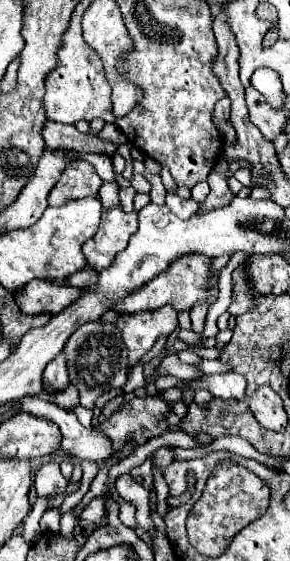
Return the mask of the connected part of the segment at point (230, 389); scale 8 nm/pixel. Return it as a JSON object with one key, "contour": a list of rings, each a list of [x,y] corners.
{"contour":[[[235,372],[205,376],[203,380],[191,384],[193,390],[205,388],[213,396],[219,396],[219,398],[243,398],[245,386],[247,386],[247,380],[241,374],[235,374]]]}

